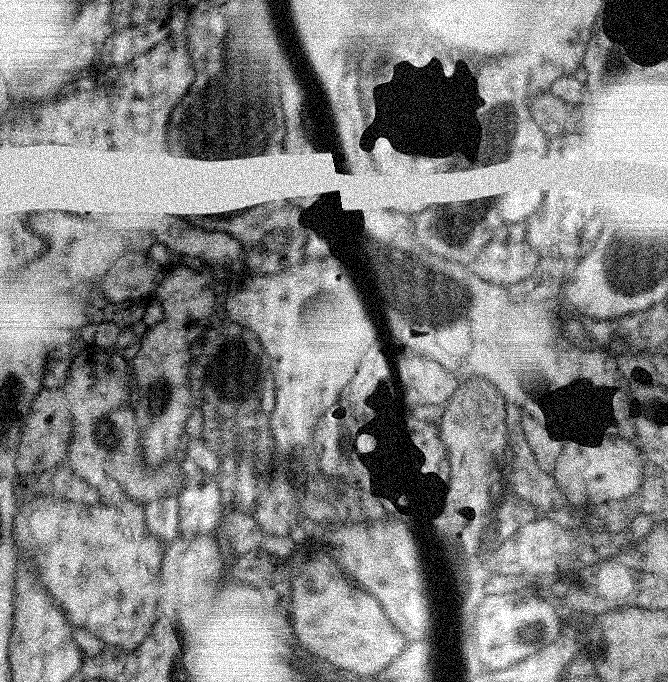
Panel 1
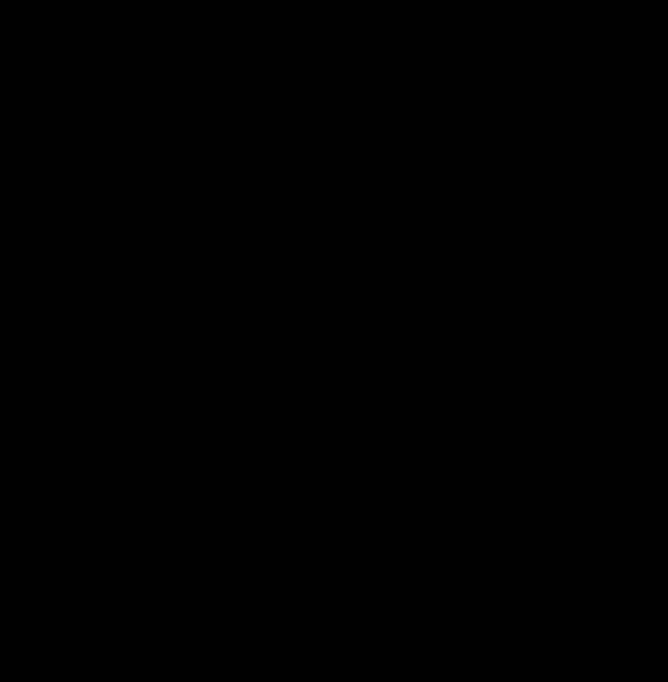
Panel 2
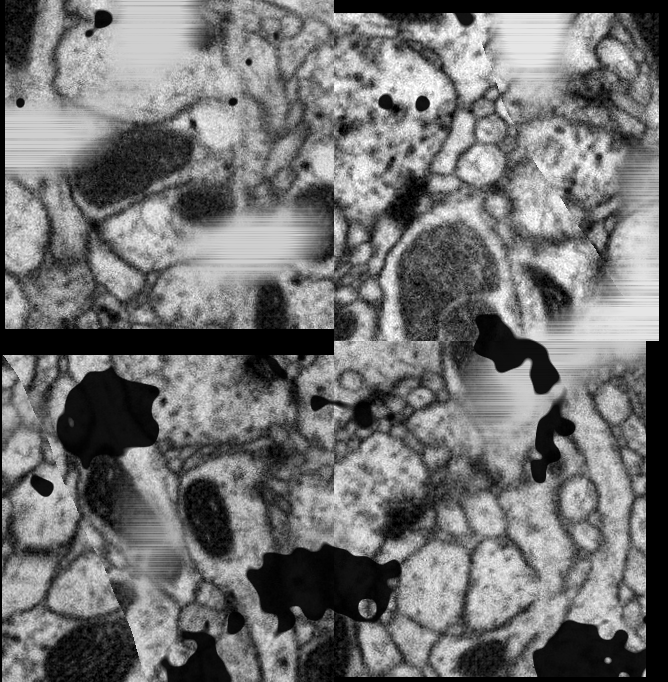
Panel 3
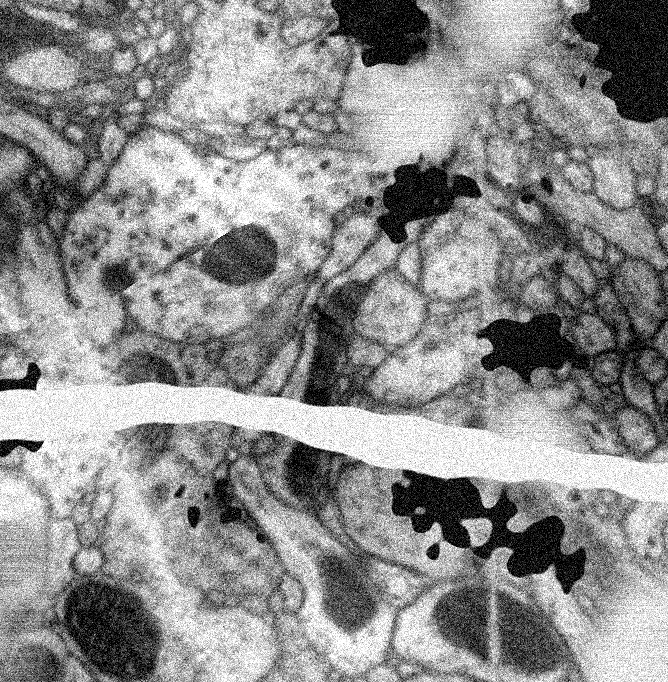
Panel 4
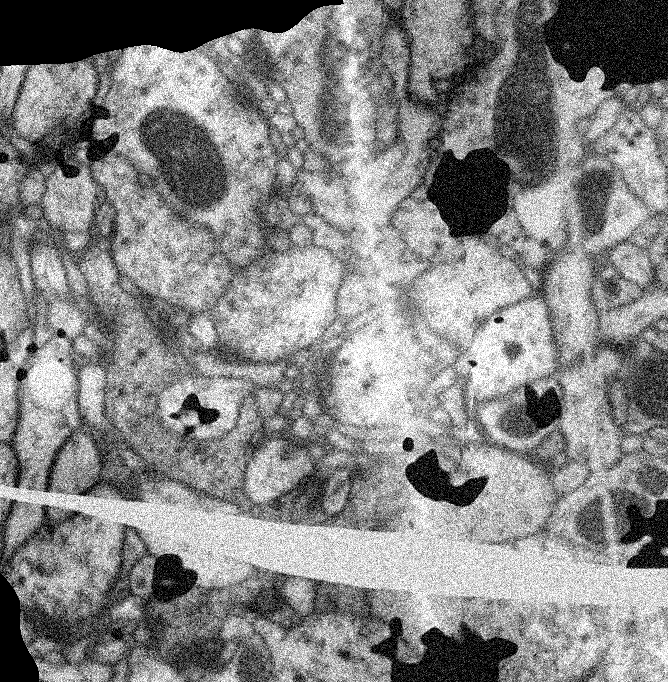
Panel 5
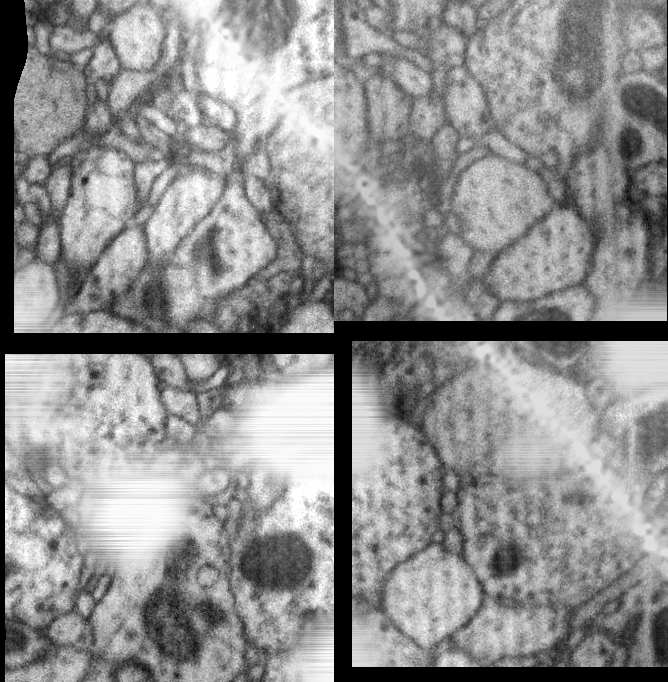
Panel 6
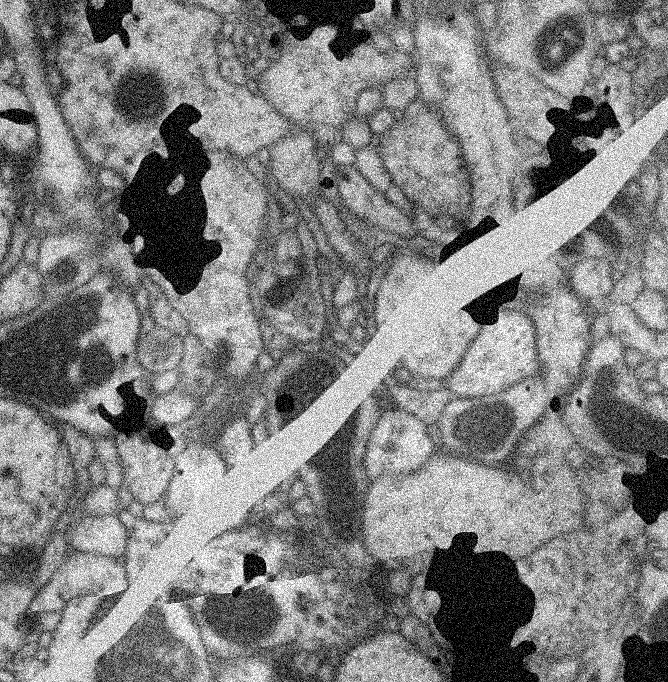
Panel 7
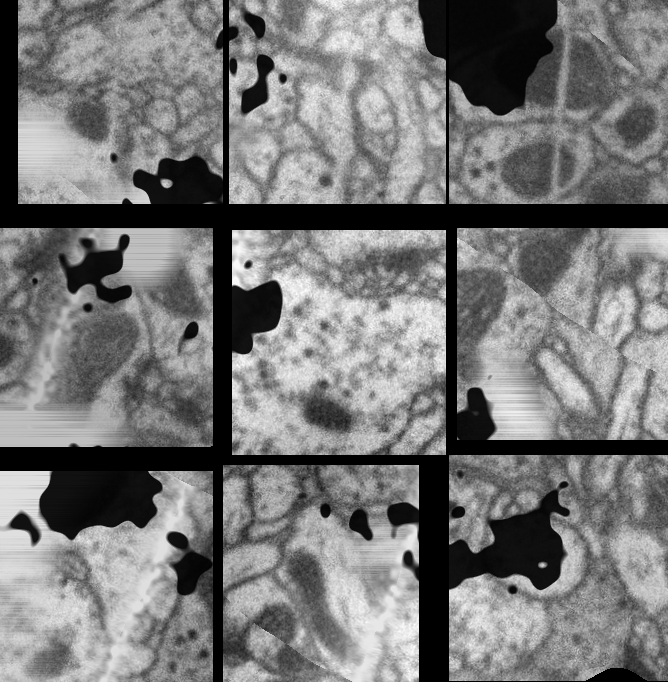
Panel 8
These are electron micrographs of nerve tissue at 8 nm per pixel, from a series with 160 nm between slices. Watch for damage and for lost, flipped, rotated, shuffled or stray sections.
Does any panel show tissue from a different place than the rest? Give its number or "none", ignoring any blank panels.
1

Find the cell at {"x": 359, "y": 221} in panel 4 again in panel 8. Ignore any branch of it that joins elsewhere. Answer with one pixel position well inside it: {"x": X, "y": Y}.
{"x": 421, "y": 429}

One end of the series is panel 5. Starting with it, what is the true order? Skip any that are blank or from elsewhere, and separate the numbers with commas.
5, 6, 7, 3, 8, 4

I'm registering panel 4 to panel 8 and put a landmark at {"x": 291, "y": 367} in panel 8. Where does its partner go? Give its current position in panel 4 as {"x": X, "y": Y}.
{"x": 163, "y": 238}

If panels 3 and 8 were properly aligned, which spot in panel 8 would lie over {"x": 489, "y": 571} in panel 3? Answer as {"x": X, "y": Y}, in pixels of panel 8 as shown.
{"x": 283, "y": 183}

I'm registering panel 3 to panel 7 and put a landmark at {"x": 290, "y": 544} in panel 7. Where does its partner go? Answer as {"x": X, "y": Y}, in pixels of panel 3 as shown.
{"x": 622, "y": 112}

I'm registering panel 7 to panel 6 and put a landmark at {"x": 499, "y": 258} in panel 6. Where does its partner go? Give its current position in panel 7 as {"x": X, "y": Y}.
{"x": 437, "y": 366}

